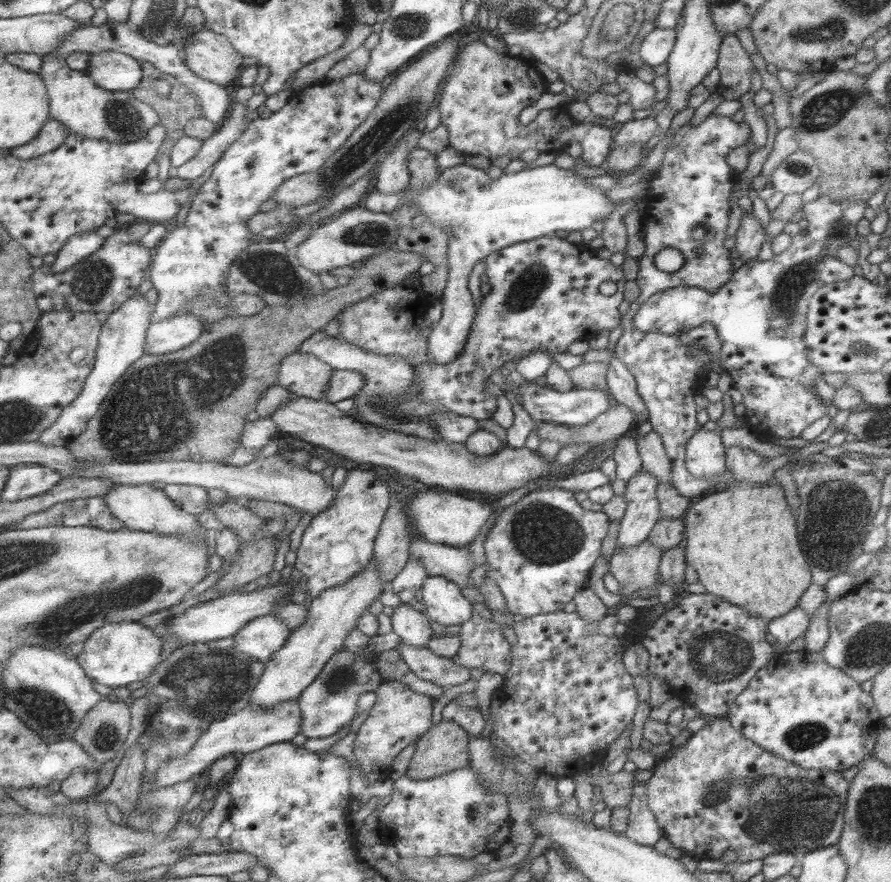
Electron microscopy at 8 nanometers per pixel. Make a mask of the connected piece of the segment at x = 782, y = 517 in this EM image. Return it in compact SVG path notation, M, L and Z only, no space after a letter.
M776 479L768 485L750 485L740 483L738 481L730 482L721 488L720 492L710 495L701 496L694 499L691 507L686 511L683 520L686 524L685 528L685 550L686 562L688 566L692 566L698 573L700 583L705 587L708 593L714 594L727 600L732 604L738 604L746 609L752 616L760 616L766 621L770 621L778 616L784 616L786 612L790 612L799 604L800 597L806 588L813 582L813 576L810 570L809 562L804 558L802 550L800 550L800 542L798 542L798 532L796 532L796 518L792 516L790 508L788 508L786 496L784 496L784 489L778 484Z

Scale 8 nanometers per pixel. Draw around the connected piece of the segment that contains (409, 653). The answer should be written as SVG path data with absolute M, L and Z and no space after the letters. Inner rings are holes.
M402 641L398 649L411 671L425 681L435 683L444 689L473 681L469 668L453 658L436 654L429 647L418 648Z

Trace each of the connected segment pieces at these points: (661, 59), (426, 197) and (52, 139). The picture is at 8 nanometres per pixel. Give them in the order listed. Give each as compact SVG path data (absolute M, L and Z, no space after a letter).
M656 28L642 40L640 56L650 67L667 62L676 42L676 30Z
M555 163L544 165L532 168L523 167L515 173L508 173L502 176L500 179L494 179L490 175L488 170L476 168L476 166L470 166L470 164L461 164L455 166L454 168L442 168L441 178L438 179L438 182L434 183L433 188L428 190L423 190L421 193L416 193L415 196L412 196L412 200L415 202L410 202L410 204L415 204L419 212L422 212L422 215L427 215L431 222L438 227L443 229L443 232L449 233L450 236L450 267L451 267L451 276L449 279L448 288L446 289L445 296L442 298L441 303L444 307L444 316L433 328L431 333L431 348L430 355L432 355L433 366L447 366L453 363L456 359L459 359L465 352L469 339L471 338L471 333L474 329L474 324L477 318L476 310L476 300L472 296L472 289L470 288L471 277L477 268L477 265L484 260L487 260L491 255L494 255L494 252L498 250L509 248L514 244L519 244L522 242L528 242L530 240L540 239L542 236L555 236L560 234L565 234L571 231L585 231L586 228L592 228L592 224L596 220L606 220L610 215L612 215L617 205L614 205L612 201L609 200L608 193L599 190L590 183L590 178L585 177L581 174L576 173L573 169L564 169L560 166L556 166Z
M51 118L36 140L15 148L13 154L24 160L37 159L40 156L57 151L66 143L71 134L73 133L68 124L64 124L62 120Z

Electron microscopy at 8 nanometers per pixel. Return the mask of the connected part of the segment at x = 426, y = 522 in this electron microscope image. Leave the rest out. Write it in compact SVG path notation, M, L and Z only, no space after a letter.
M430 488L428 492L410 499L408 512L421 535L433 543L444 543L453 547L468 547L482 532L486 522L492 516L496 504L461 496L450 490Z

